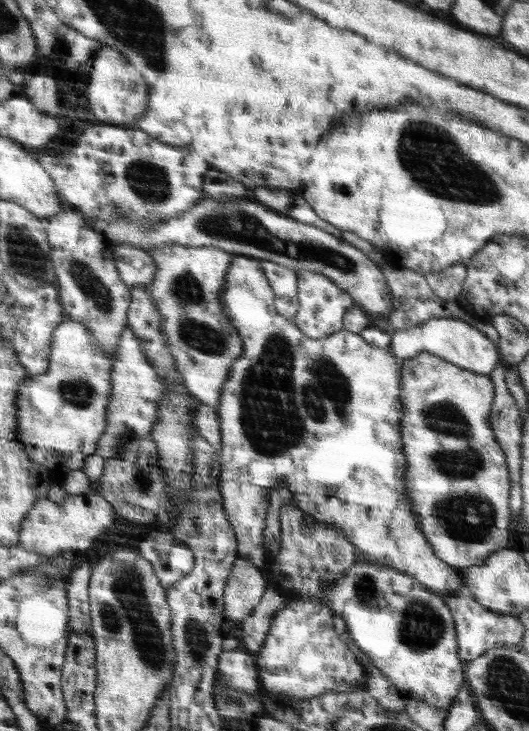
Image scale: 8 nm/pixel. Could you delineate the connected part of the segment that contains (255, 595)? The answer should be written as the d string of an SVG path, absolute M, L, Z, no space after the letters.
M237 558L227 583L226 612L233 622L243 622L263 600L267 582L262 569L249 560Z

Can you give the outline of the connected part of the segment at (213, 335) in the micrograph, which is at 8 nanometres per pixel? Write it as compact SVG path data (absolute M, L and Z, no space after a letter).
M180 243L154 247L149 253L156 260L156 279L147 292L162 317L167 348L188 392L205 405L218 408L228 374L243 353L243 338L222 306L224 283L235 262L234 254L216 247L190 247Z

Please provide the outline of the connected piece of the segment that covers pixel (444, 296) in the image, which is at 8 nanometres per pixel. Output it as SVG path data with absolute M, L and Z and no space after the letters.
M465 263L452 264L442 271L428 273L425 276L429 288L444 301L455 301L462 294L463 284L467 278Z

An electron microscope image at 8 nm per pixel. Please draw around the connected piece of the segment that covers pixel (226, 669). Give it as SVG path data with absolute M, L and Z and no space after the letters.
M239 648L223 651L219 656L220 679L234 688L249 695L256 694L258 690L258 671L254 662L254 654Z

